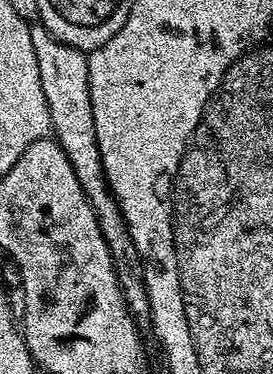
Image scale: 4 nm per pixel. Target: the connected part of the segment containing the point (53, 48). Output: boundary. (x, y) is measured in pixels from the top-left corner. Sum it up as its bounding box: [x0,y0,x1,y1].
[31,24,151,319]

